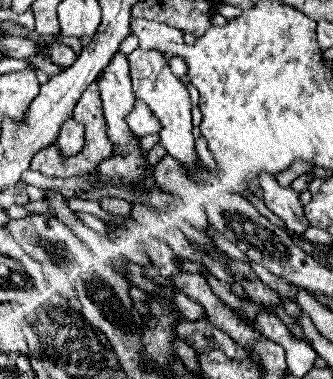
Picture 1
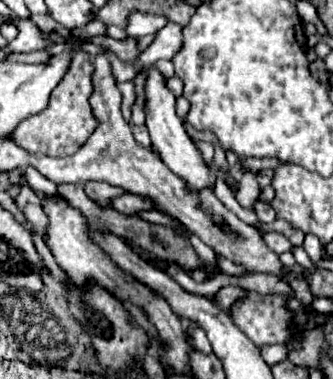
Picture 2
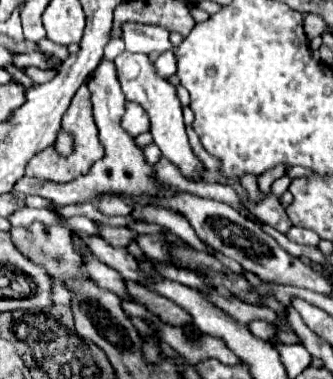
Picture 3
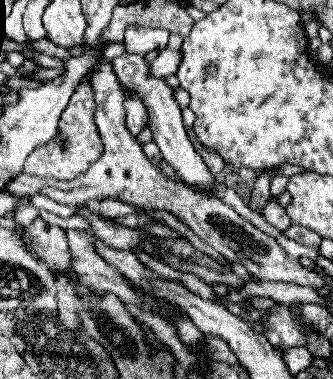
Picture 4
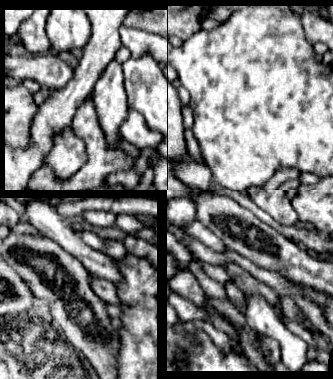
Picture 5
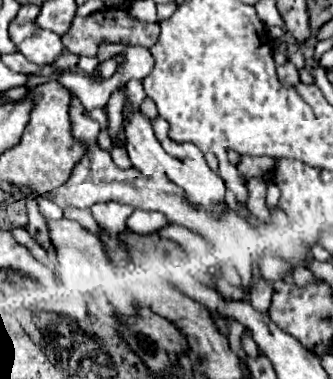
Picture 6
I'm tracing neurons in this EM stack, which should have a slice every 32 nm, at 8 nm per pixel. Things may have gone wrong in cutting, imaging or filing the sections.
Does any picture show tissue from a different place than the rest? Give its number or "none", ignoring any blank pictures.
none

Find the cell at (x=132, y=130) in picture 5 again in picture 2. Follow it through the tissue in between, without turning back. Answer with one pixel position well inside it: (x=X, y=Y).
(x=128, y=89)

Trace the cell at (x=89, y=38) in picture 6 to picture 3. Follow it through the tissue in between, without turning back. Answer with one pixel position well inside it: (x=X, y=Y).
(x=172, y=12)

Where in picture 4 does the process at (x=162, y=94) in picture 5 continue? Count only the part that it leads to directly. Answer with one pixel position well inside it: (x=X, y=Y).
(x=134, y=72)

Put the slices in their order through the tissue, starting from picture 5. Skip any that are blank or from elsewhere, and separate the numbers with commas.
5, 1, 3, 4, 2, 6

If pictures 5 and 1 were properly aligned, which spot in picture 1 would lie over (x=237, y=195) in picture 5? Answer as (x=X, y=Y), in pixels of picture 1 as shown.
(x=253, y=199)

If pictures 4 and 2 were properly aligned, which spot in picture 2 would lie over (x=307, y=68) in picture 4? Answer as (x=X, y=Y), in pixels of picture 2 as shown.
(x=304, y=64)

